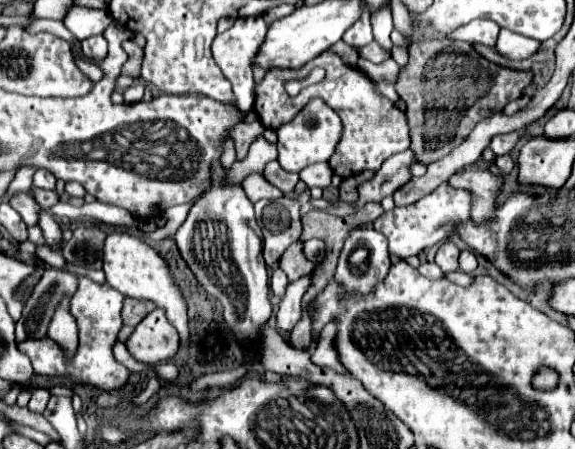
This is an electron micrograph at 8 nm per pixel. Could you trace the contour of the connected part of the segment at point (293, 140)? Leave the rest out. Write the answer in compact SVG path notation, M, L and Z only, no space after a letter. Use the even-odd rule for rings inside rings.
M320 99L310 101L290 123L282 125L278 131L278 161L282 169L300 173L304 167L320 161L330 161L336 145L342 139L342 121L334 109L330 109Z

